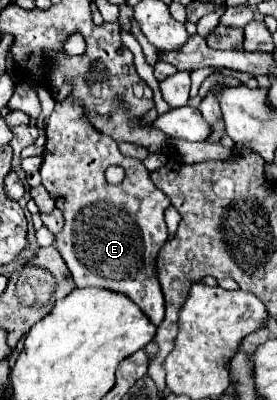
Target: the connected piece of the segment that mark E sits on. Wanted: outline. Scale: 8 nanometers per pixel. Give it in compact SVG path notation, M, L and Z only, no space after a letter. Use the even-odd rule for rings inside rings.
M71 96L57 102L49 122L47 122L47 146L43 152L43 166L41 166L41 178L43 186L49 190L51 198L55 200L55 206L65 216L65 228L57 234L57 250L61 252L77 288L105 288L113 292L121 292L129 296L151 320L155 328L163 322L165 314L165 302L161 294L161 286L157 280L157 268L155 258L161 246L167 242L167 226L163 220L163 212L171 206L169 198L159 192L159 188L149 180L149 172L143 166L141 160L129 158L121 154L115 140L109 136L99 134L83 116L83 108L77 100ZM117 164L125 168L125 180L117 186L111 186L105 180L105 170Z

